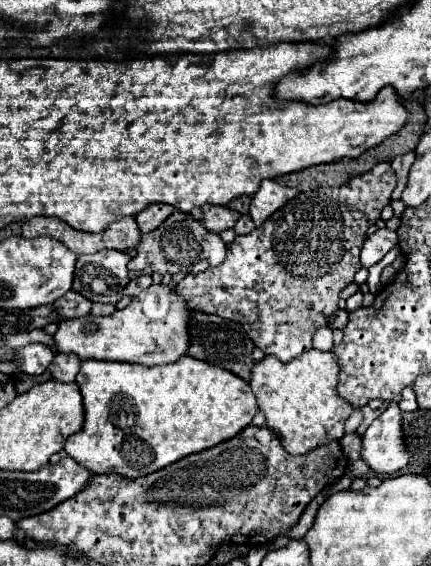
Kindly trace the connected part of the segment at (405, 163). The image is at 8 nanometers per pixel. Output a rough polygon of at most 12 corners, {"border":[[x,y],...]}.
{"border":[[415,154],[397,156],[391,162],[397,174],[397,186],[393,190],[395,200],[401,196],[407,174]]}

